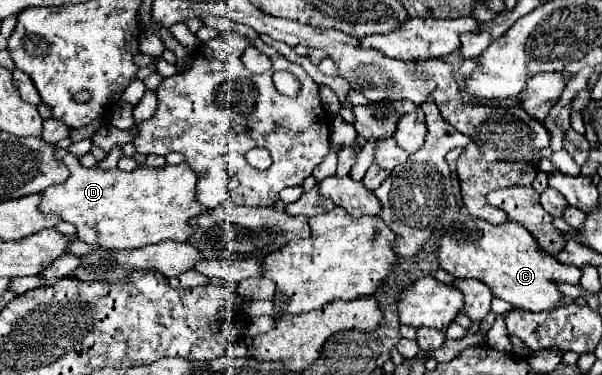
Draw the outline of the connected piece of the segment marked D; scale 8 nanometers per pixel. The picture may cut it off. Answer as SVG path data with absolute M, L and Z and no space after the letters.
M72 154L64 156L62 162L70 170L70 176L62 184L44 188L40 212L56 214L60 220L74 224L78 240L86 244L132 250L164 240L184 242L196 232L188 220L206 212L194 198L198 178L186 162L164 168L136 168L134 172L84 168Z

